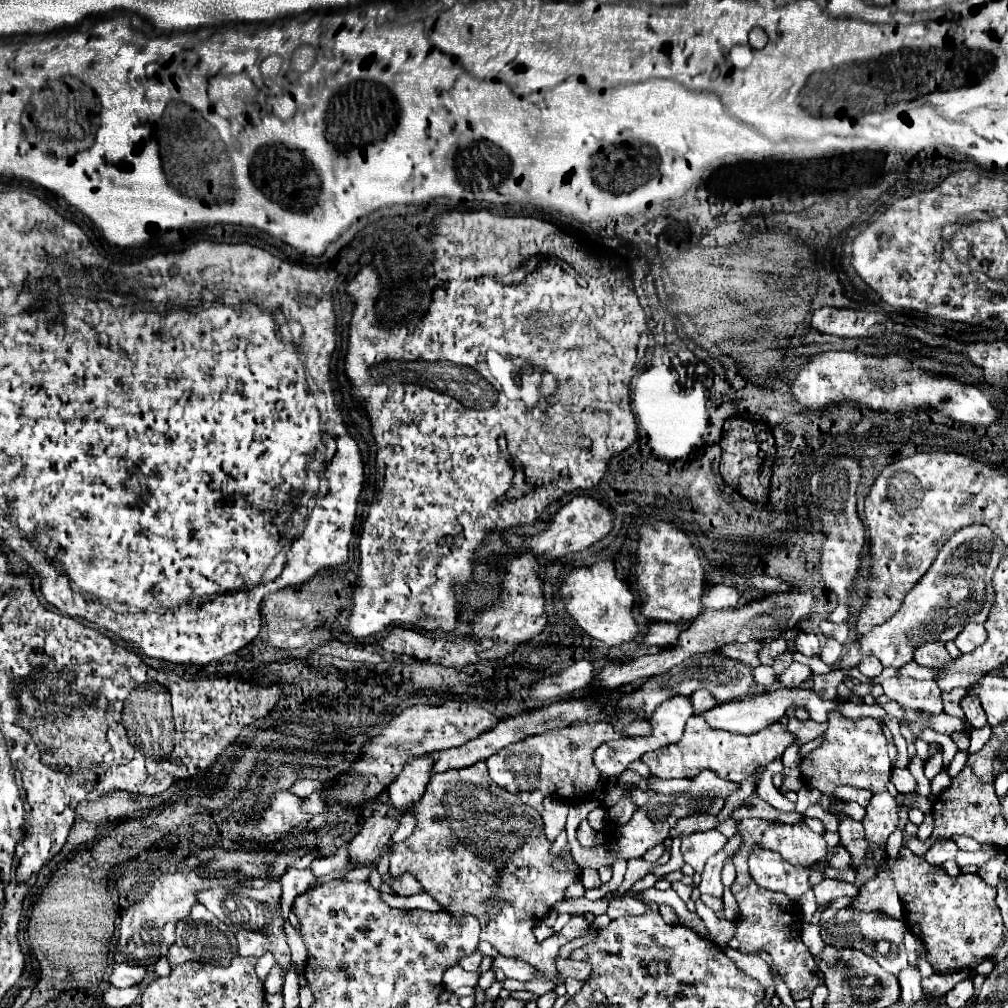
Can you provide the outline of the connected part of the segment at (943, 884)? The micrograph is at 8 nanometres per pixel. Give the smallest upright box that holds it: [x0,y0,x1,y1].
[893,846,1003,972]

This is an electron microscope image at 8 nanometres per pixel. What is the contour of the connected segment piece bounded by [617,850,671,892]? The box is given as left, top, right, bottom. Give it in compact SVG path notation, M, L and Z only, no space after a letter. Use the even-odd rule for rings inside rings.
M667 850L657 862L645 862L643 858L639 858L639 860L629 860L629 862L627 862L627 874L625 874L625 880L623 880L623 884L621 884L621 888L619 888L617 892L631 890L633 884L639 882L643 876L651 874L657 866L667 864L667 862L669 862L669 854L671 854L671 850Z

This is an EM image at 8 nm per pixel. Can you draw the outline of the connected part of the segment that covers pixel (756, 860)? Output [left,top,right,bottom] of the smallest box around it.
[749,850,811,902]

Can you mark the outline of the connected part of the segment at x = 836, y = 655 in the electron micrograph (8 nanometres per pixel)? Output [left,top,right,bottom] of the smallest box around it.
[820,639,843,665]

